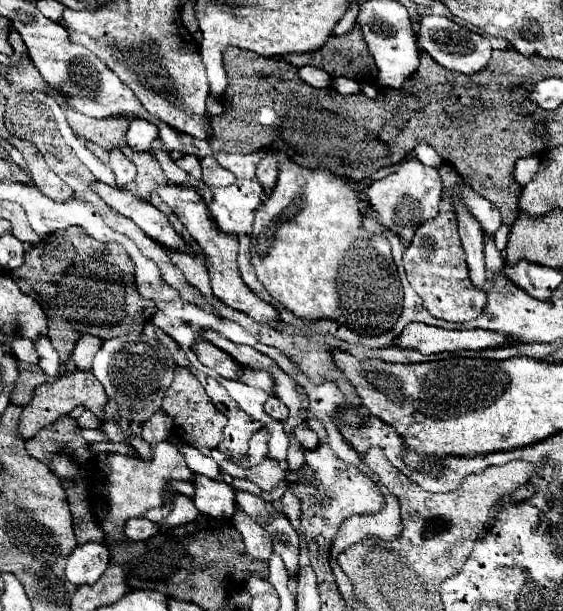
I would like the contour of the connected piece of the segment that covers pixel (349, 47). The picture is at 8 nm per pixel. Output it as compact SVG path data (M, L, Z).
M359 25L345 37L331 37L319 51L313 53L299 53L299 55L285 55L291 65L305 67L313 65L327 71L331 77L351 77L359 83L375 83L377 67L367 51L367 43Z

